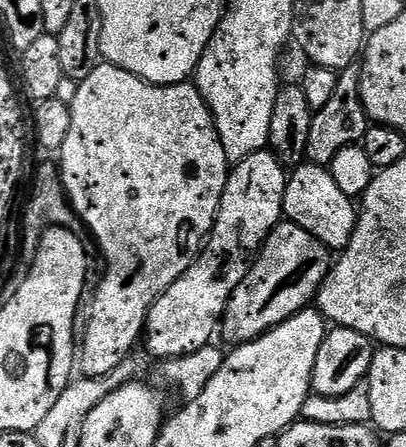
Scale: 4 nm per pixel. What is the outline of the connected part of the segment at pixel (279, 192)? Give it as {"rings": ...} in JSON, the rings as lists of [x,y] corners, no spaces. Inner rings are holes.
{"rings":[[[269,148],[248,155],[231,168],[214,229],[202,252],[192,267],[161,293],[146,317],[144,345],[146,341],[146,349],[152,356],[169,359],[192,355],[192,351],[200,351],[200,347],[215,340],[236,287],[248,275],[268,235],[283,220],[287,176],[282,162]]]}

